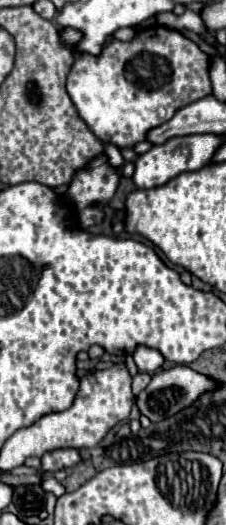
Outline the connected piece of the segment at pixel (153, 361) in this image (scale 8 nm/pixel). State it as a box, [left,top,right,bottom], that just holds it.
[133,348,165,372]

